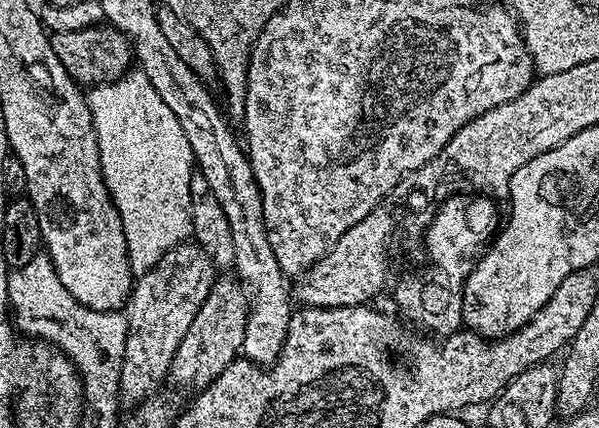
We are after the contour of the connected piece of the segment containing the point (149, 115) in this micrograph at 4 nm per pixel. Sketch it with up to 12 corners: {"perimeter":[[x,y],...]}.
{"perimeter":[[140,69],[87,91],[134,276],[193,230],[193,150]]}

